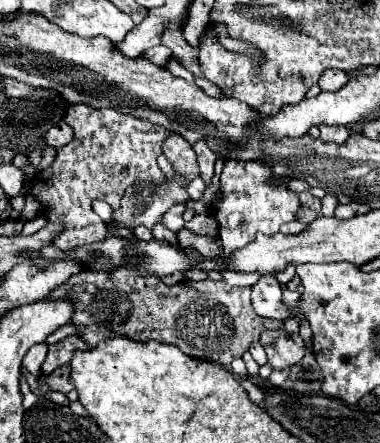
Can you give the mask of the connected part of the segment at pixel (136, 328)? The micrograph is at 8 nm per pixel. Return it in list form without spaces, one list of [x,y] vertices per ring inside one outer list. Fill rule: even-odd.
[[[117,268],[109,274],[105,272],[79,272],[77,276],[69,278],[65,284],[59,284],[49,292],[49,300],[69,300],[75,306],[71,324],[77,326],[77,334],[81,340],[85,340],[91,348],[95,348],[101,340],[109,340],[113,336],[129,336],[137,342],[157,340],[163,344],[173,344],[187,356],[207,360],[213,364],[229,366],[233,358],[241,358],[243,352],[253,344],[259,342],[259,336],[263,330],[279,330],[283,328],[283,322],[261,318],[253,312],[251,300],[249,300],[249,288],[233,288],[225,280],[213,282],[213,280],[183,280],[175,286],[163,284],[157,276],[141,276],[137,268]]]

